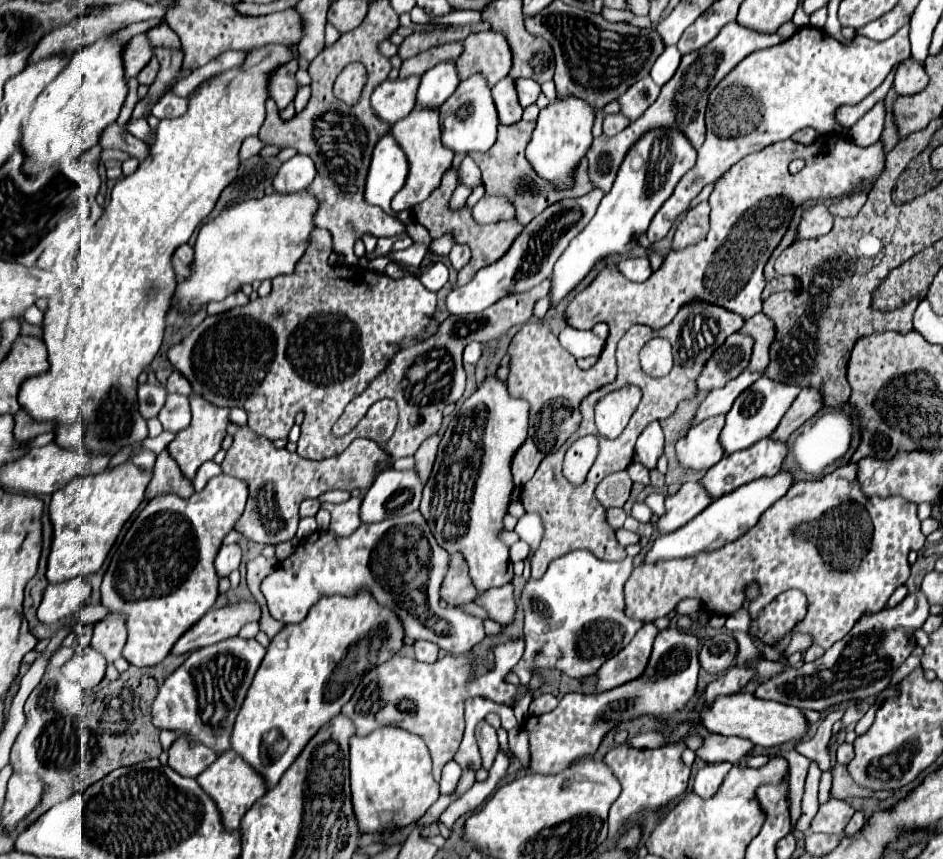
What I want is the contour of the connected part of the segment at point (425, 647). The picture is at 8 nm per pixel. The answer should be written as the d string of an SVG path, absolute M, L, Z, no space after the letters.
M417 641L415 643L417 661L435 663L437 661L437 653L439 653L439 647L435 647L435 643L427 643L427 641Z

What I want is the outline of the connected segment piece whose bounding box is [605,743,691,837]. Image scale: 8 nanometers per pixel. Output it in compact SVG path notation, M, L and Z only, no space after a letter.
M623 743L623 745L613 747L605 755L605 763L613 769L615 777L619 779L619 783L623 787L619 799L613 803L613 807L609 811L609 835L611 837L621 829L623 821L631 813L657 811L663 805L667 805L671 799L685 793L691 769L687 765L683 765L683 761L681 761L681 751L683 749L685 749L685 745L679 743L679 745L665 745L665 747L659 747L659 749L637 751L637 749L631 749Z

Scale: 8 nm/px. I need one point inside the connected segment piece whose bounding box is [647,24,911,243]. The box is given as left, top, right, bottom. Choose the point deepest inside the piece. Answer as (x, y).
(772, 93)

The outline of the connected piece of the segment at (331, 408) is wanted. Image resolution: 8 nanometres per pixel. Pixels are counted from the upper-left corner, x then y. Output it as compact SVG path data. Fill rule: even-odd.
M315 229L311 233L311 243L295 271L291 275L275 277L273 289L267 297L257 297L243 307L235 307L215 317L205 317L205 321L199 323L183 341L167 351L169 363L191 383L193 393L217 407L245 409L249 427L271 441L285 439L295 423L297 411L305 411L297 455L311 461L321 461L341 453L357 437L371 439L385 449L399 417L393 399L377 401L368 409L363 421L343 437L335 437L331 427L341 417L349 399L361 395L367 385L387 369L393 355L401 349L403 339L429 339L439 327L439 323L435 323L435 293L427 291L421 281L411 275L391 279L385 273L361 267L331 267L327 259L321 259L321 233L325 231Z

